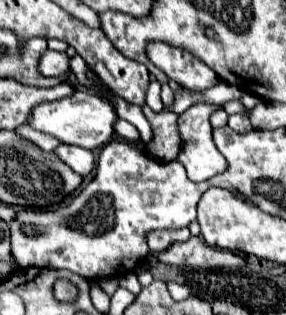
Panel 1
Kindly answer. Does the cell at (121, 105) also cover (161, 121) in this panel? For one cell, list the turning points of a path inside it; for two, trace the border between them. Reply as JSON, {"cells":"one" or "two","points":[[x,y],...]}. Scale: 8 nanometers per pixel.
{"cells":"two","points":[[142,108],[143,114],[145,115],[145,118],[149,121],[152,130],[151,141],[145,144]]}

